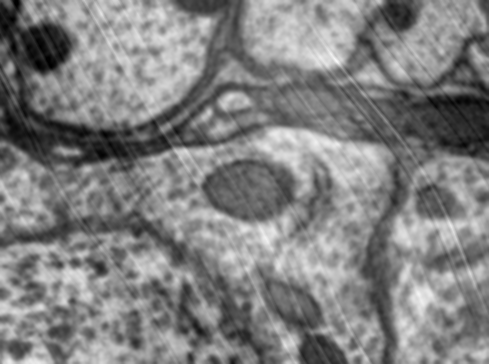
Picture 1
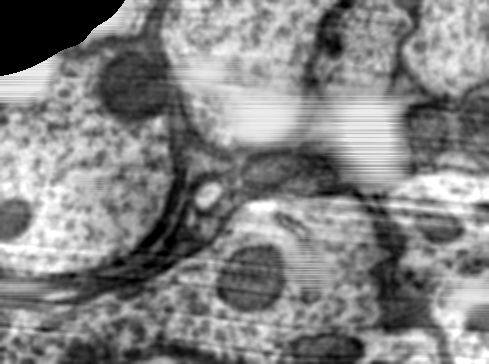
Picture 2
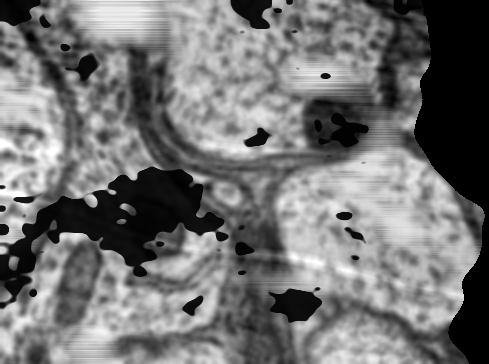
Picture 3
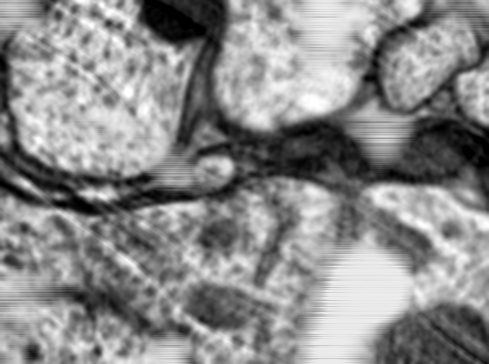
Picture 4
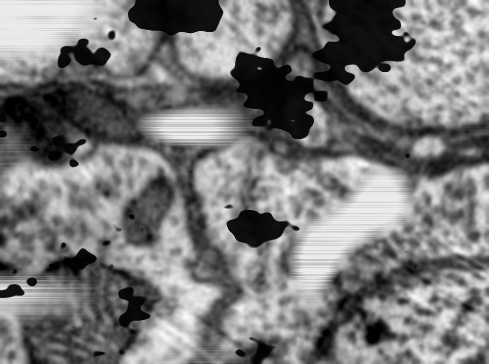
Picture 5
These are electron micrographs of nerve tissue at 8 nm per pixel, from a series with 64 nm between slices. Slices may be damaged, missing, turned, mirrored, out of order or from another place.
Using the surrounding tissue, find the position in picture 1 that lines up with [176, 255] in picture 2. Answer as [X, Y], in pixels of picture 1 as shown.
[179, 141]

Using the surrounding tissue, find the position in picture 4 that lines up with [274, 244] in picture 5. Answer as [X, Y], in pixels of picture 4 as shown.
[248, 283]

